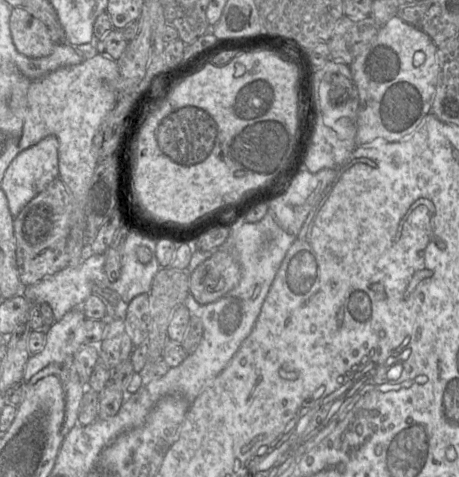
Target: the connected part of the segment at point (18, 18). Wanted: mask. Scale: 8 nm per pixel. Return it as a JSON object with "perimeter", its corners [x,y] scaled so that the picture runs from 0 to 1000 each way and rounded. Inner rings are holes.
{"perimeter":[[[31,15],[22,65],[37,107],[63,122],[105,117],[120,94],[100,52],[52,15]]]}

